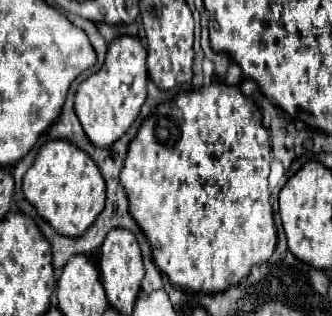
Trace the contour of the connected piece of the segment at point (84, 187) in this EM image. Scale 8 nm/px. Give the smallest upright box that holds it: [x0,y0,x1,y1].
[23,140,105,236]

